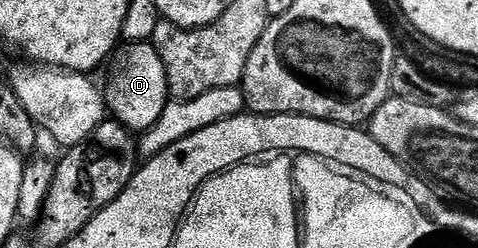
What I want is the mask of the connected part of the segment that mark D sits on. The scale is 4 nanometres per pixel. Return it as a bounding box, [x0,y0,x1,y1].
[104,42,170,133]

